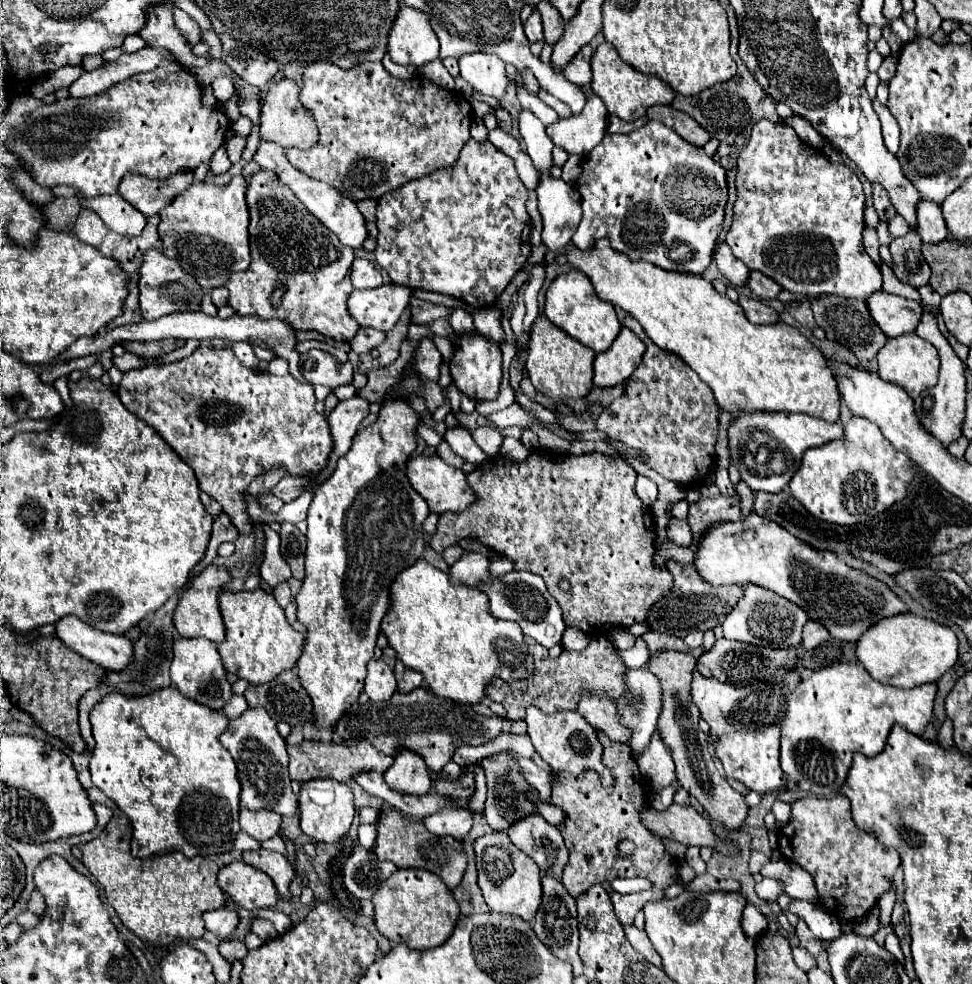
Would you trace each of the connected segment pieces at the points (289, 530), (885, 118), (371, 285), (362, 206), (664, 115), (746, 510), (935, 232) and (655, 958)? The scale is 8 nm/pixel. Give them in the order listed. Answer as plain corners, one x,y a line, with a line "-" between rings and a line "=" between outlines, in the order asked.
285,521
281,525
281,551
283,557
287,559
291,573
295,579
303,579
303,561
305,561
305,535
289,521
=
877,99
873,101
873,109
881,119
881,129
883,129
883,139
885,139
887,149
891,153
897,153
897,149
899,149
899,125
897,125
895,117
891,117
889,109
885,105
881,105
=
355,259
353,271
351,271
351,281
355,289
375,289
383,285
383,277
373,261
367,259
=
364,199
359,201
357,205
359,205
359,211
363,213
363,217
366,220
369,235
376,238
377,225
375,225
375,221
377,221
377,217
375,217
375,207
377,207
377,201
375,199
=
653,105
651,109
647,109
647,119
657,119
665,123
669,129
673,129
677,135
697,147
703,147
711,139
711,135
693,117
673,109
671,105
=
743,480
736,484
735,490
741,499
742,520
744,520
753,510
755,496
=
933,201
919,203
919,237
925,243
939,243
947,237
947,225
941,207
=
627,925
625,927
625,935
629,939
629,943
633,945
633,949
637,949
649,963
653,963
655,967
661,967
661,957
659,953
653,949
651,941
647,939
645,931
639,931
635,925

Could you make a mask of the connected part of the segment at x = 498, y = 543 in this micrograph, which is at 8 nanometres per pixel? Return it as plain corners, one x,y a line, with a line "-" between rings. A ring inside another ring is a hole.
535,449
525,461
511,461
503,455
487,459
467,475
469,485
479,493
477,505
461,513
439,515
437,533
431,537
431,547
441,553
459,539
477,537
497,553
513,559
515,569
527,569
541,575
549,593
557,599
567,627
577,627
585,633
607,633
617,627
631,627
645,621
651,607
673,589
673,577
665,567
655,565
655,527
647,505
635,493
637,473
619,457
599,451
585,455
555,455
-
567,579
571,589
563,591
559,581

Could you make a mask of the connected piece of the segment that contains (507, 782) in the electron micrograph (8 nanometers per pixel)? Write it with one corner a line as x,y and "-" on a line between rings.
491,757
481,761
485,775
487,775
487,803
485,803
485,817
491,829
495,831
505,831
507,825
511,825
511,821
523,817
523,813
533,813
537,811
525,797
523,791
527,791
531,785
525,785
523,777
519,777
517,773
511,773
511,765
507,765
507,761
491,761

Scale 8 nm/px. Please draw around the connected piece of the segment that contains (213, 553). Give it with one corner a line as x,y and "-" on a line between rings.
221,513
217,517
217,521
213,521
213,531
211,531
211,541
207,545
207,551
205,551
205,557
195,565
195,569
191,571
191,577
195,577
197,573
203,571
203,567
207,567
209,563
213,563
213,559
217,557
217,547
225,541
235,541
239,537
239,533
235,533
229,517
225,513

